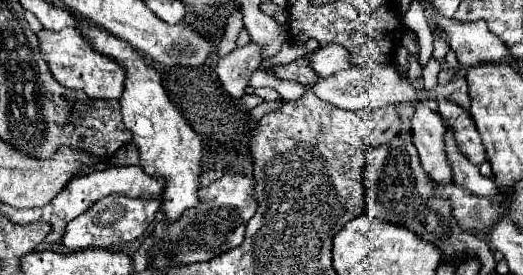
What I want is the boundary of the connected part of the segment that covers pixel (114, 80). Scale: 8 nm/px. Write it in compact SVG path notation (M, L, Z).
M66 27L62 31L40 31L38 33L42 55L52 71L52 77L68 89L82 89L92 99L120 99L124 93L126 69L112 57L98 53L88 39L74 27Z

